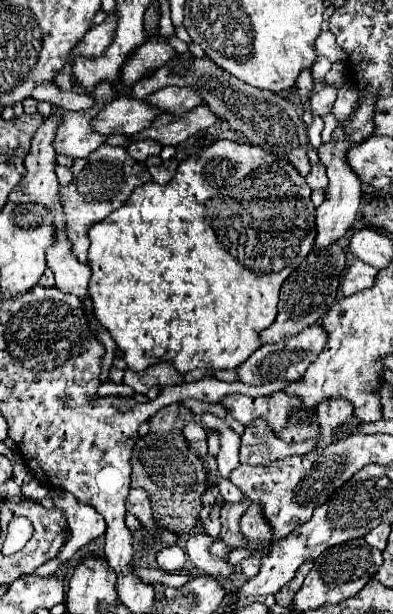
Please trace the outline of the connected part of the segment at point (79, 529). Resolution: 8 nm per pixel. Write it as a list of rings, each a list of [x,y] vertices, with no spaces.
[[[52,491],[52,499],[54,499],[54,505],[58,509],[62,509],[66,513],[68,521],[70,521],[70,539],[60,549],[60,555],[56,559],[46,561],[44,565],[40,565],[34,571],[34,575],[38,575],[38,577],[56,575],[60,565],[70,561],[80,547],[88,545],[90,541],[94,541],[94,539],[98,539],[106,533],[104,517],[94,507],[90,507],[86,503],[80,503],[72,493]]]

